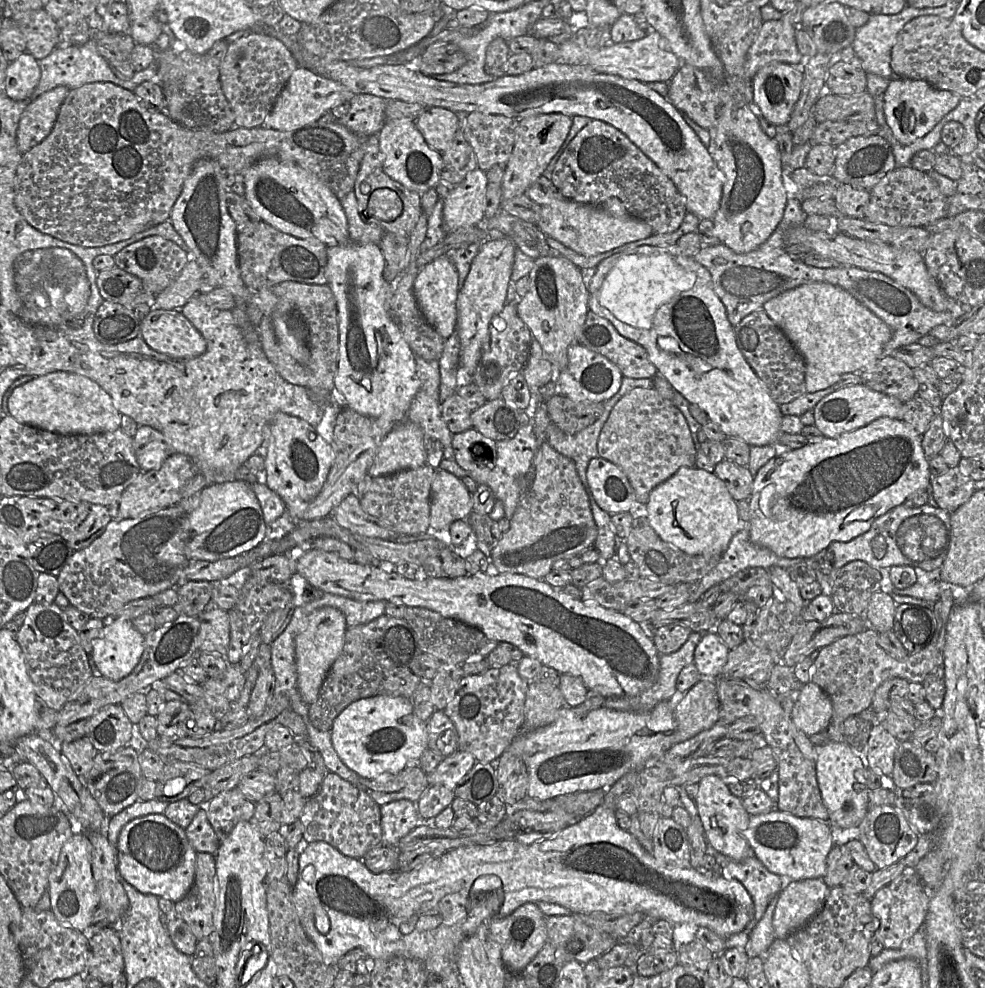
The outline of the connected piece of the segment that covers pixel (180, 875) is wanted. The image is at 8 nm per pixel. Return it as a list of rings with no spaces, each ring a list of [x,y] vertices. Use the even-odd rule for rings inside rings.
[[[152,814],[133,819],[122,828],[116,845],[116,868],[120,876],[139,892],[165,897],[176,903],[186,896],[194,883],[196,856],[197,852],[191,846],[185,829],[164,814]]]

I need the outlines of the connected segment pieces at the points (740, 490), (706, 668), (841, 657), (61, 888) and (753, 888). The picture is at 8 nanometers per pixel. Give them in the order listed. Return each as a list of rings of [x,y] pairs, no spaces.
[[[724,459],[716,465],[714,474],[725,484],[735,501],[749,499],[754,477],[747,467]]]
[[[715,632],[703,633],[694,651],[694,664],[702,679],[718,679],[721,676],[729,651]]]
[[[939,579],[938,582],[940,587],[940,599],[934,606],[934,614],[937,620],[936,633],[932,642],[922,651],[910,654],[905,660],[899,661],[891,657],[879,646],[879,633],[872,628],[868,628],[855,635],[841,638],[820,650],[819,656],[814,661],[814,670],[812,672],[811,682],[817,684],[829,696],[833,706],[832,723],[842,722],[850,716],[859,715],[860,713],[870,709],[874,694],[877,688],[884,681],[891,678],[903,678],[912,683],[922,683],[932,670],[943,665],[947,625],[951,611],[958,601],[962,600],[963,597],[967,595],[966,590],[969,588],[956,586],[941,579]]]
[[[78,832],[68,839],[60,852],[57,864],[49,875],[48,891],[50,894],[51,911],[64,925],[81,932],[87,932],[94,911],[100,906],[100,895],[92,871],[92,845],[85,832]]]
[[[707,843],[706,853],[711,856],[717,857],[717,863],[719,863],[723,868],[726,875],[731,878],[739,881],[750,894],[753,903],[754,903],[754,917],[747,924],[747,926],[741,932],[734,934],[726,939],[726,949],[731,948],[744,948],[747,942],[749,941],[750,934],[757,923],[763,917],[770,901],[774,896],[779,894],[782,889],[789,883],[785,881],[781,876],[770,872],[764,864],[754,855],[749,856],[742,861],[734,861],[727,856],[721,854],[717,850],[715,850],[710,844]]]

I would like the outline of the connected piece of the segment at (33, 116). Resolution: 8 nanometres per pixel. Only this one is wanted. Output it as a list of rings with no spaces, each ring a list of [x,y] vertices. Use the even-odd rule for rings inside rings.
[[[57,86],[37,97],[26,107],[16,133],[17,147],[22,155],[50,134],[59,108],[69,91],[66,86]]]

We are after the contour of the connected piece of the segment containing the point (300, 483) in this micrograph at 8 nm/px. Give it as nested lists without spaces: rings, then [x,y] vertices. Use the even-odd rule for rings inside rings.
[[[277,413],[266,428],[265,470],[268,488],[280,496],[286,509],[295,501],[310,503],[321,491],[334,459],[333,447],[306,421]]]

